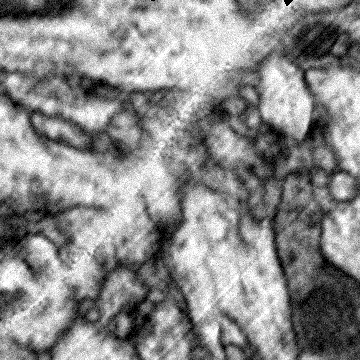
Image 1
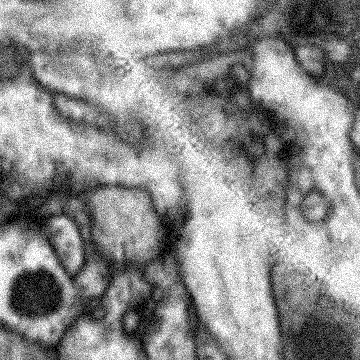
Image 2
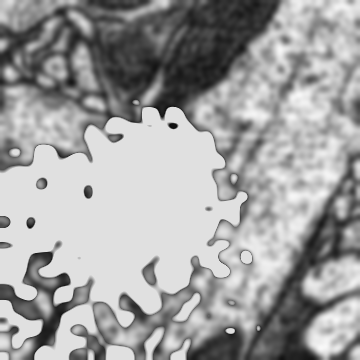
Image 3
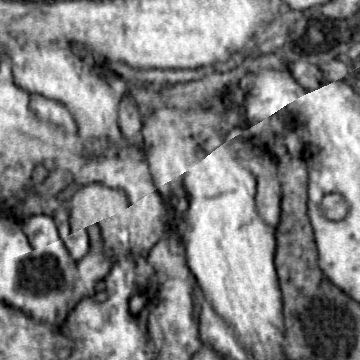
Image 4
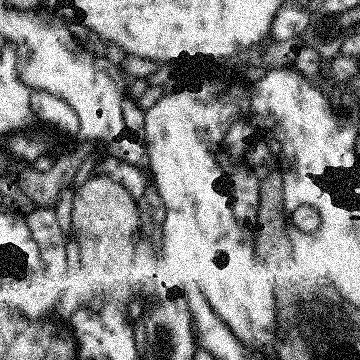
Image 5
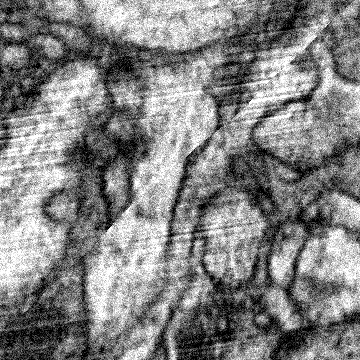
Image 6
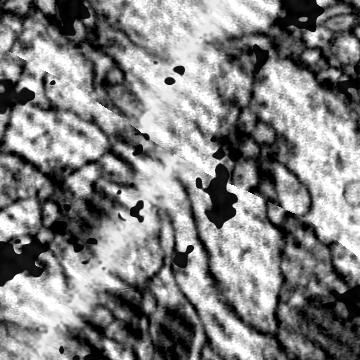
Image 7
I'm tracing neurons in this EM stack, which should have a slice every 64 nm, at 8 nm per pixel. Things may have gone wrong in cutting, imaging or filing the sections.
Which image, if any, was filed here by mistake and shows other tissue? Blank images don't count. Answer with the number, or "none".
3

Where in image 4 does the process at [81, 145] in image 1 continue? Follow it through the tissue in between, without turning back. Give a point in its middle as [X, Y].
[48, 111]

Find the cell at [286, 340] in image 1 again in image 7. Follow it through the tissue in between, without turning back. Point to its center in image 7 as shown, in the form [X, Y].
[188, 94]

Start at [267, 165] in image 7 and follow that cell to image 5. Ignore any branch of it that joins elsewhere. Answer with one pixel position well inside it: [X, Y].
[309, 219]

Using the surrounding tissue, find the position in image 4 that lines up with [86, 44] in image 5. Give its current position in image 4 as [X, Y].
[84, 51]

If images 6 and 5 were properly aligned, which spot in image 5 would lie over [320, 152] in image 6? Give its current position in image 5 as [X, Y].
[14, 143]

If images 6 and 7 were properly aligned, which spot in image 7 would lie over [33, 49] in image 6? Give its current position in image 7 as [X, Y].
[327, 41]

